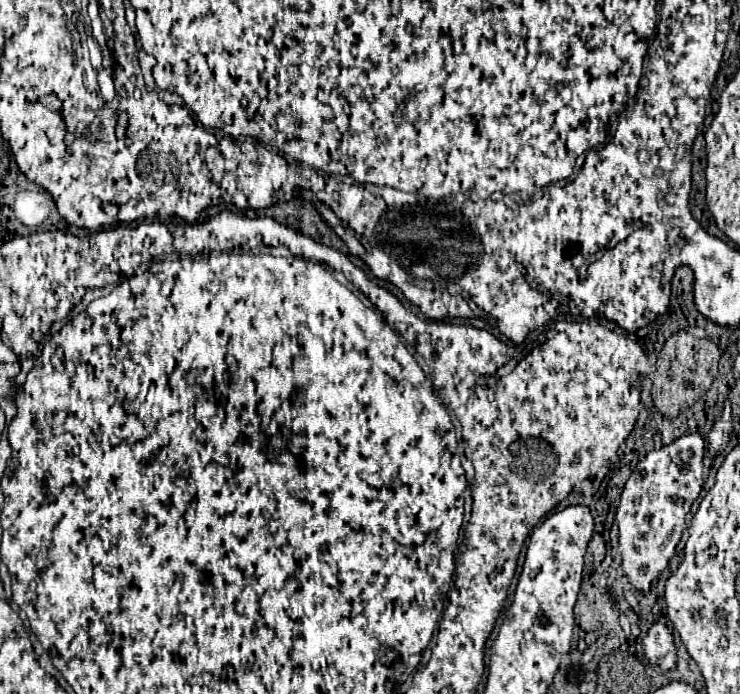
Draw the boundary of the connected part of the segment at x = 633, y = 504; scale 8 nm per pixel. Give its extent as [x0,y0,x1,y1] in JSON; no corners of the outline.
[615,430,705,592]

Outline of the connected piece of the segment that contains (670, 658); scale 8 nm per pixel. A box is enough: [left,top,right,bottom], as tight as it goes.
[643,622,677,670]

